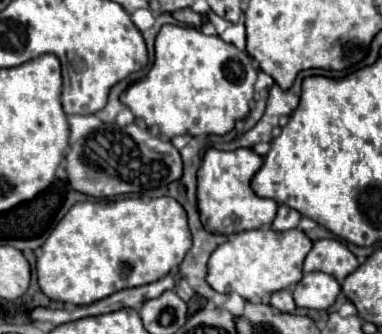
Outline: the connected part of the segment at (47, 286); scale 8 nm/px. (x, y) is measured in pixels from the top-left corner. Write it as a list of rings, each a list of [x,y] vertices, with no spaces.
[[[112,199],[76,203],[52,229],[36,261],[38,285],[54,301],[88,305],[120,289],[166,277],[192,247],[186,211],[176,199]]]

